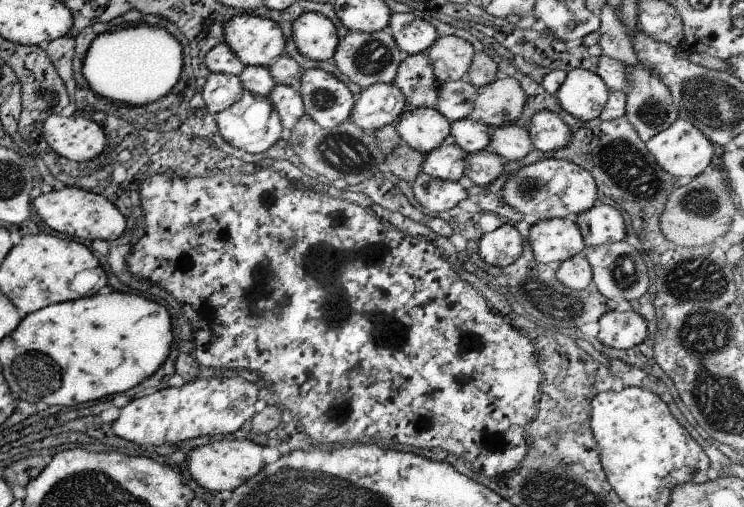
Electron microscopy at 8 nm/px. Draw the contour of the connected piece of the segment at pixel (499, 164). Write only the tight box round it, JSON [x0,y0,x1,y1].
[465,148,506,186]

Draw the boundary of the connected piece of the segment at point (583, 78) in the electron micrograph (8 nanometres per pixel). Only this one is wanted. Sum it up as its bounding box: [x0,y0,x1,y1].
[556,68,610,121]

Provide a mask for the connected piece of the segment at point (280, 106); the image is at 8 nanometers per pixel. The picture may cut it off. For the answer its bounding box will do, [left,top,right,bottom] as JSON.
[269,83,305,133]

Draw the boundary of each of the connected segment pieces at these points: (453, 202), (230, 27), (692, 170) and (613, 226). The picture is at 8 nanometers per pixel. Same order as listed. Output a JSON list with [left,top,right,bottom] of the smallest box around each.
[[411,172,467,212],[226,12,285,67],[646,115,715,179],[573,204,626,246]]

